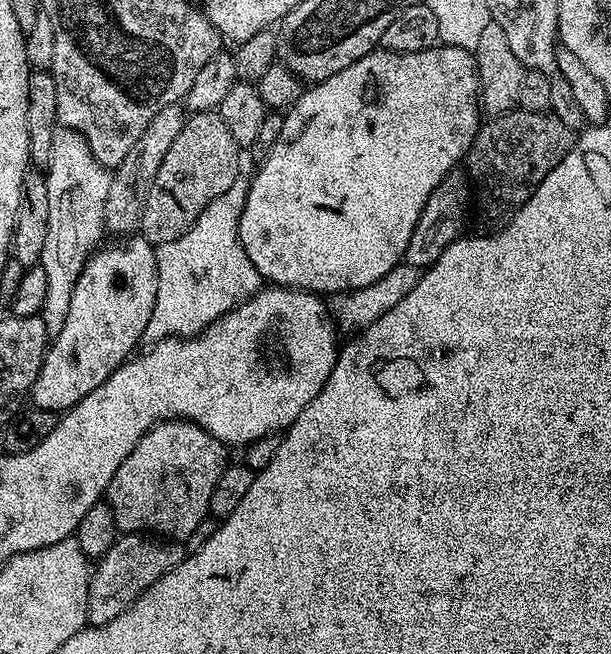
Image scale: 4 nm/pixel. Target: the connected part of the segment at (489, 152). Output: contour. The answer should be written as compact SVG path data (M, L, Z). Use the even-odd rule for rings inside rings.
M513 110L502 116L493 116L487 122L481 123L472 149L466 157L466 171L474 185L474 196L480 199L480 220L485 229L499 230L505 228L511 220L526 206L526 202L542 186L546 174L566 158L574 143L573 129L568 128L559 118L548 112L522 112Z

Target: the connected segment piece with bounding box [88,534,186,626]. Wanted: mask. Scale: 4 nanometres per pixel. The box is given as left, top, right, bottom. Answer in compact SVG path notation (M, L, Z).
M124 534L110 546L110 550L95 565L92 581L88 587L88 624L108 624L122 614L158 578L174 570L184 560L185 549L179 543L149 538L144 534Z

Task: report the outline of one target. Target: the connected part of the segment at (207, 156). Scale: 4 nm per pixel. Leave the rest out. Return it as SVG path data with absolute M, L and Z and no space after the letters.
M219 111L191 113L185 119L182 134L174 138L166 158L162 158L162 166L158 166L158 174L150 185L150 194L146 194L139 235L153 246L182 238L182 234L194 226L198 214L202 214L214 198L226 194L242 175L240 152L241 145L234 142L234 134L230 134L230 126L226 126Z

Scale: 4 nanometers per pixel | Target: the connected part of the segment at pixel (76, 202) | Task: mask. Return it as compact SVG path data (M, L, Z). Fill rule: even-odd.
M60 126L54 134L54 154L46 166L46 175L50 190L50 230L46 230L46 246L39 264L46 270L48 291L42 315L49 337L54 337L62 330L62 322L66 322L70 294L74 294L74 286L84 264L101 243L104 200L110 188L112 172L93 158L90 146L80 132Z

